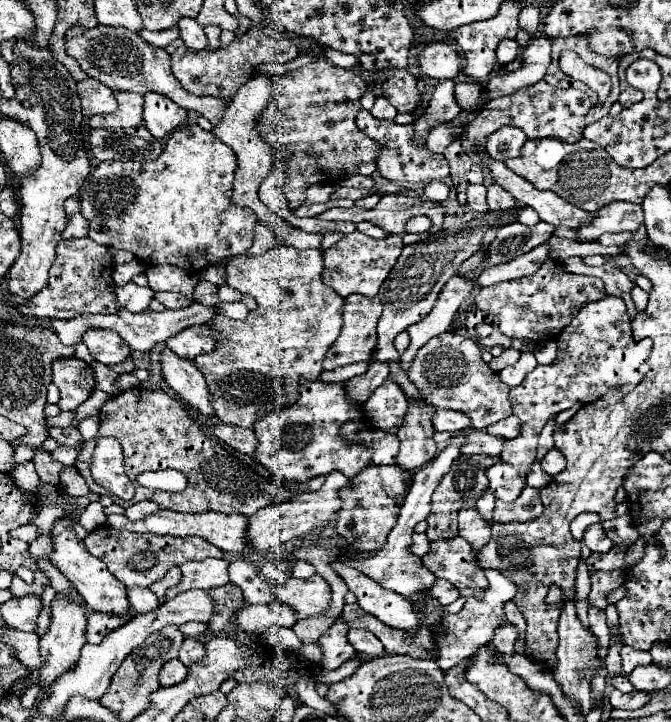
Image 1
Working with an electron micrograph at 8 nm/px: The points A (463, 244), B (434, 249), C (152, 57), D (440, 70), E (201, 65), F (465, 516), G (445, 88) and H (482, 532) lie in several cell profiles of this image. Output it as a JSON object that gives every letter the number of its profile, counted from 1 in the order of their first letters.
{"A":1,"B":1,"C":2,"D":3,"E":4,"F":5,"G":6,"H":5}

